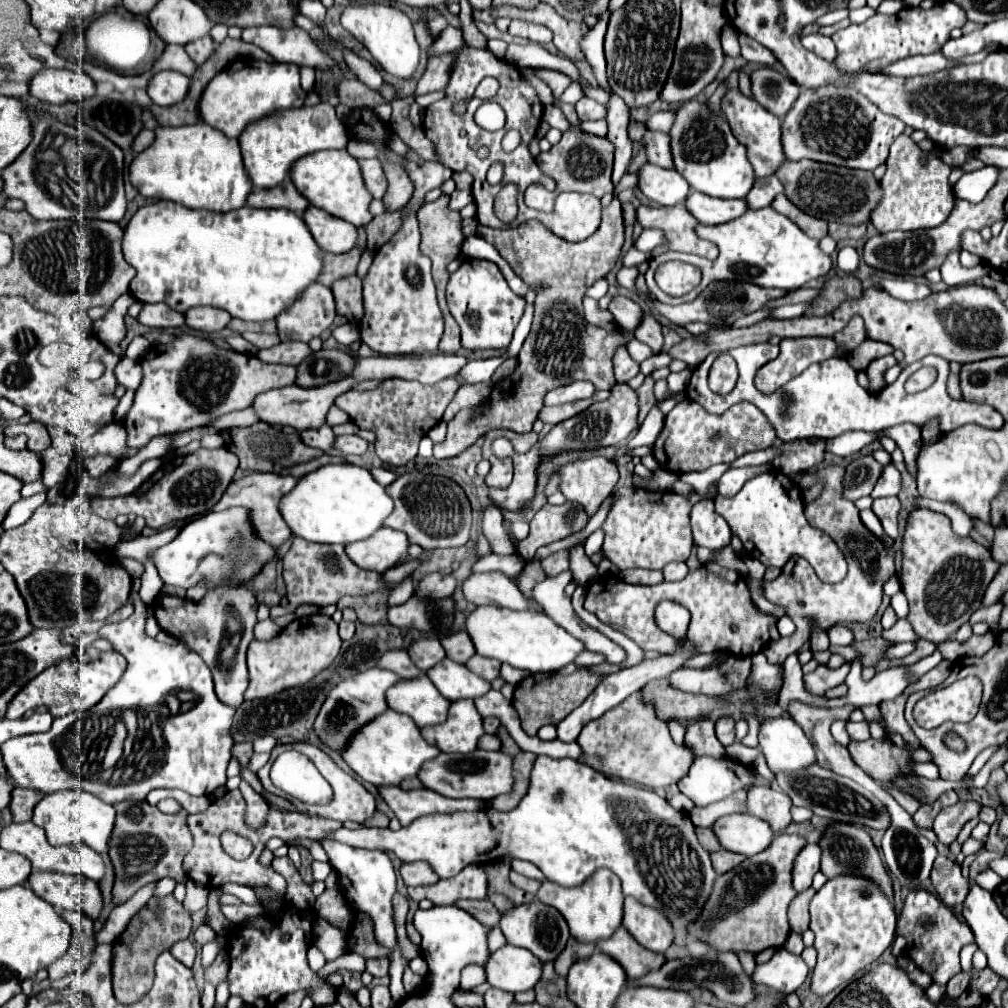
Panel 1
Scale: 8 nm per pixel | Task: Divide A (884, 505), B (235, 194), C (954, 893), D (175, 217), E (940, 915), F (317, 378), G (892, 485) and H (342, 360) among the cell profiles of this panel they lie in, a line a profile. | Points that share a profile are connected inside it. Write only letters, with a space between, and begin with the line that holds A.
A
B
C
D
E
F H
G

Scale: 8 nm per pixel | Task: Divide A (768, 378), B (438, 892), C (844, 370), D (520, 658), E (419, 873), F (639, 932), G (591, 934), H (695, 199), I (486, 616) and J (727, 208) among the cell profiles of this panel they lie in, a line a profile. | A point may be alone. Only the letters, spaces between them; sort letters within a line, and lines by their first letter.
A
B
C
D I
E
F
G
H J

